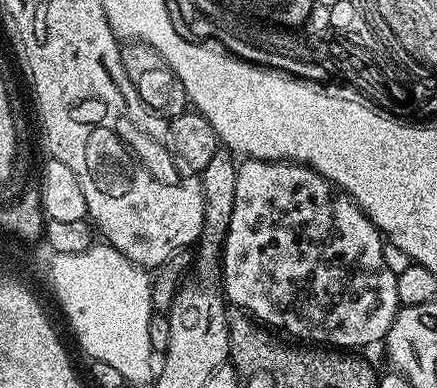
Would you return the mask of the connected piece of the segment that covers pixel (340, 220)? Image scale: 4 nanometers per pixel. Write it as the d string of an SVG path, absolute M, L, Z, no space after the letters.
M247 159L238 166L236 175L237 187L233 213L224 237L221 256L221 275L223 273L221 289L226 300L234 308L243 310L264 326L275 331L282 331L288 338L298 339L303 343L318 343L320 346L334 347L340 351L363 351L366 345L375 345L378 341L380 344L386 338L389 327L395 316L399 314L401 306L397 299L396 270L391 269L386 255L383 254L385 238L374 223L363 214L362 207L352 197L348 197L339 186L322 177L317 170L310 169L307 165L296 165L294 161Z

